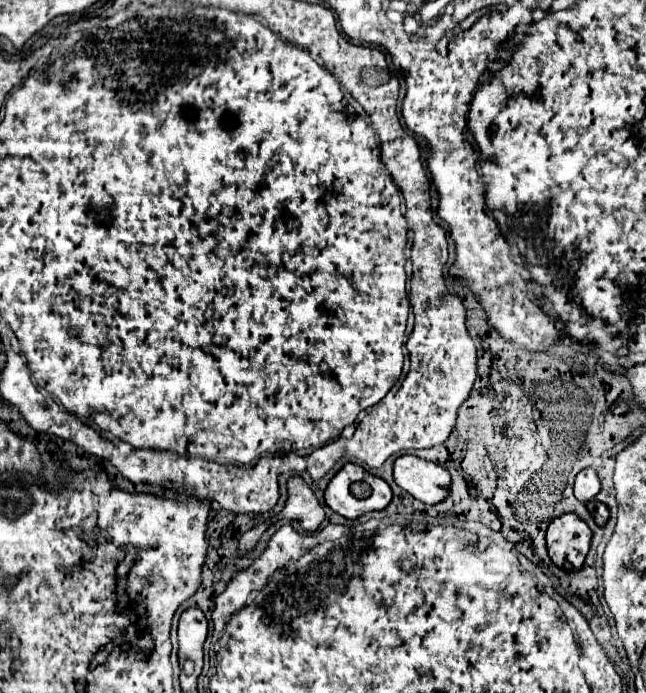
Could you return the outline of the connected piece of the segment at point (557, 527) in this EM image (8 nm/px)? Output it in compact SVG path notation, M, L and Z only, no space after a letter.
M572 512L562 514L554 518L548 526L546 534L548 556L560 568L572 566L574 570L580 570L590 550L590 540L592 532L584 520L580 520Z

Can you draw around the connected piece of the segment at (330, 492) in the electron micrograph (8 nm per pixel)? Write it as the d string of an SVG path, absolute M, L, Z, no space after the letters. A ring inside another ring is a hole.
M346 464L330 480L324 500L336 514L354 520L364 512L386 508L392 500L392 490L382 478L366 472L362 466Z

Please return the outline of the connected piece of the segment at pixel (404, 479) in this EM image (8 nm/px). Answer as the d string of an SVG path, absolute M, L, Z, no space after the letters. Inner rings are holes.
M412 454L396 458L394 480L402 490L424 504L442 502L450 486L450 474L446 468Z

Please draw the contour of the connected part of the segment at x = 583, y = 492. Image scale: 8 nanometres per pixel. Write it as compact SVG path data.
M592 468L582 470L582 472L576 476L576 482L574 482L574 496L576 496L580 502L588 502L588 500L592 500L598 492L600 492L600 480L598 480L596 472L594 472Z

